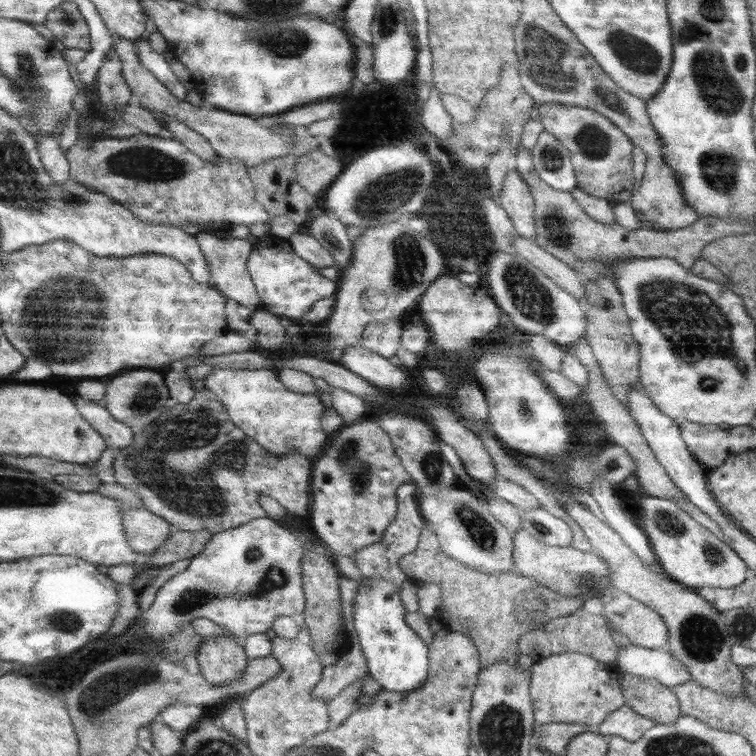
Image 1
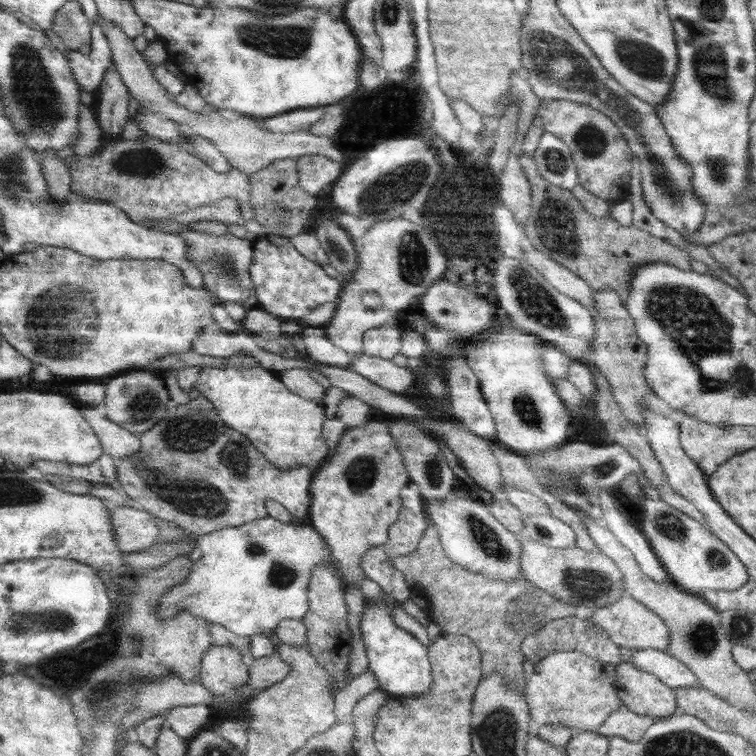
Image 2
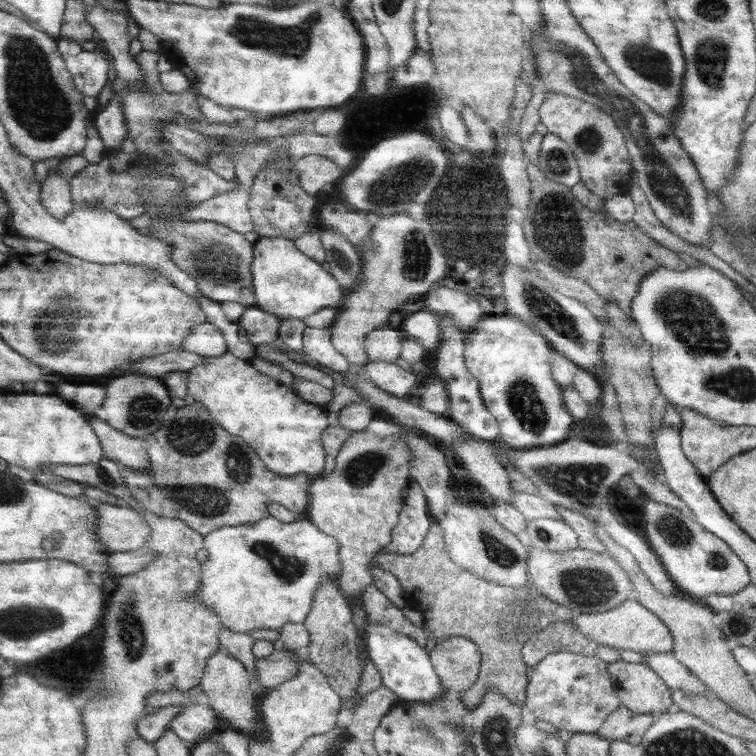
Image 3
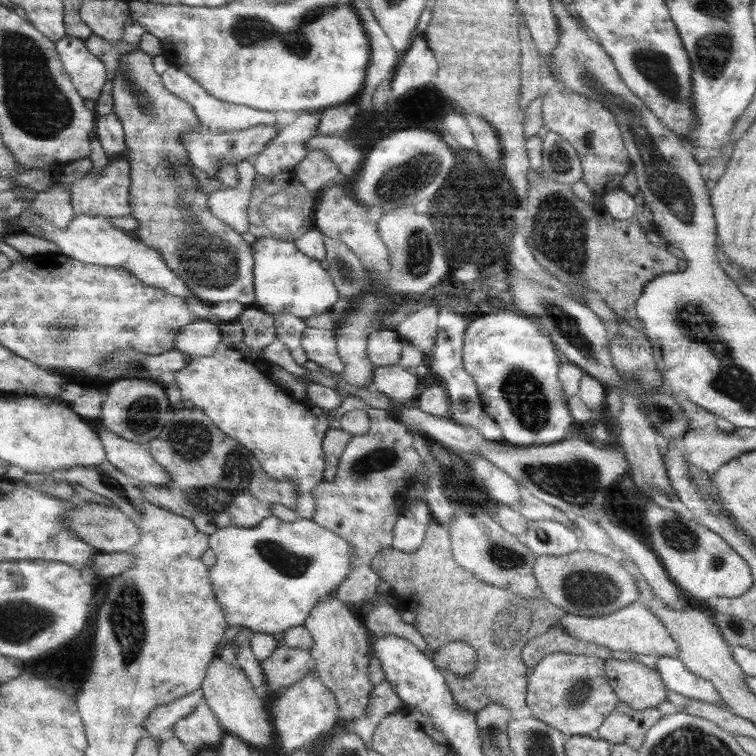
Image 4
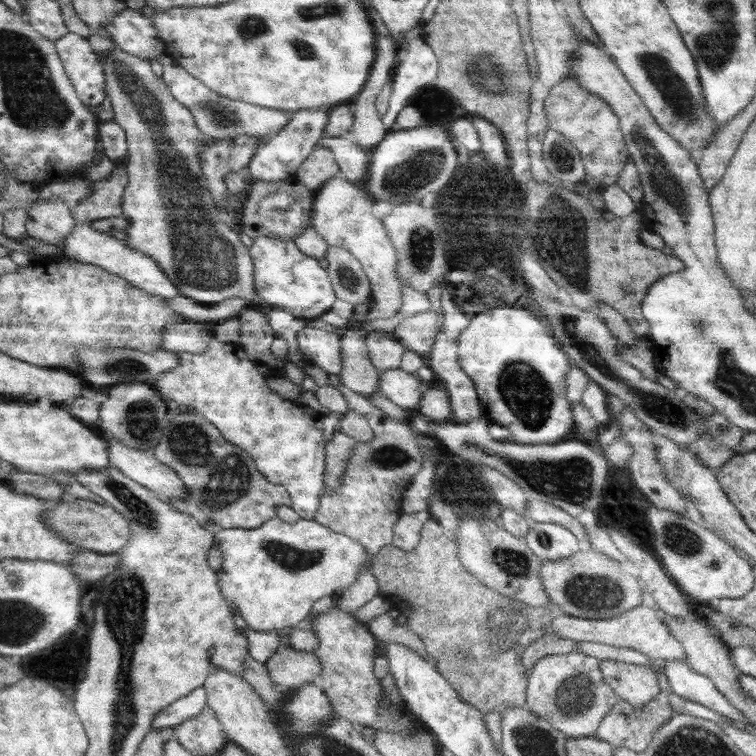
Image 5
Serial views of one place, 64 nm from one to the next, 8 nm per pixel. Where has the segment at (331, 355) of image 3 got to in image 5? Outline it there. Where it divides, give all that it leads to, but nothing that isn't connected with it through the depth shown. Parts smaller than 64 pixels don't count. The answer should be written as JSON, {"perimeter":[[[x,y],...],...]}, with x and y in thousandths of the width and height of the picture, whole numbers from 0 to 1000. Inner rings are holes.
{"perimeter":[[[407,431],[402,433],[393,442],[393,456],[401,466],[406,479],[415,480],[434,495],[448,496],[452,489],[452,472],[450,468],[450,446],[448,438],[439,439]]]}

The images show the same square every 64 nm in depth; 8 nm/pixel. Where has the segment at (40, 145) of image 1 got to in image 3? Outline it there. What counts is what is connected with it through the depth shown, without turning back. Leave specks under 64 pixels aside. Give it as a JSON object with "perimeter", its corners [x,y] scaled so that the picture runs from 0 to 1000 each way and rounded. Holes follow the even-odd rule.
{"perimeter":[[[77,226],[66,228],[66,235],[54,246],[53,272],[58,272],[58,278],[77,294],[82,294],[98,278],[90,243]]]}

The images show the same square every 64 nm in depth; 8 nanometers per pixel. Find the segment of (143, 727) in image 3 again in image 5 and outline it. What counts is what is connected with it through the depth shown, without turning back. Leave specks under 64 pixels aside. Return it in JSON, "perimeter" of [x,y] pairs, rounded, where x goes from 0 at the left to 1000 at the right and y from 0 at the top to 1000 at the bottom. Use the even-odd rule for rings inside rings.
{"perimeter":[[[269,909],[259,910],[249,921],[233,926],[225,934],[209,940],[209,944],[205,944],[201,951],[200,963],[202,966],[226,966],[231,959],[265,944],[265,940],[272,935],[275,935],[272,913]]]}

